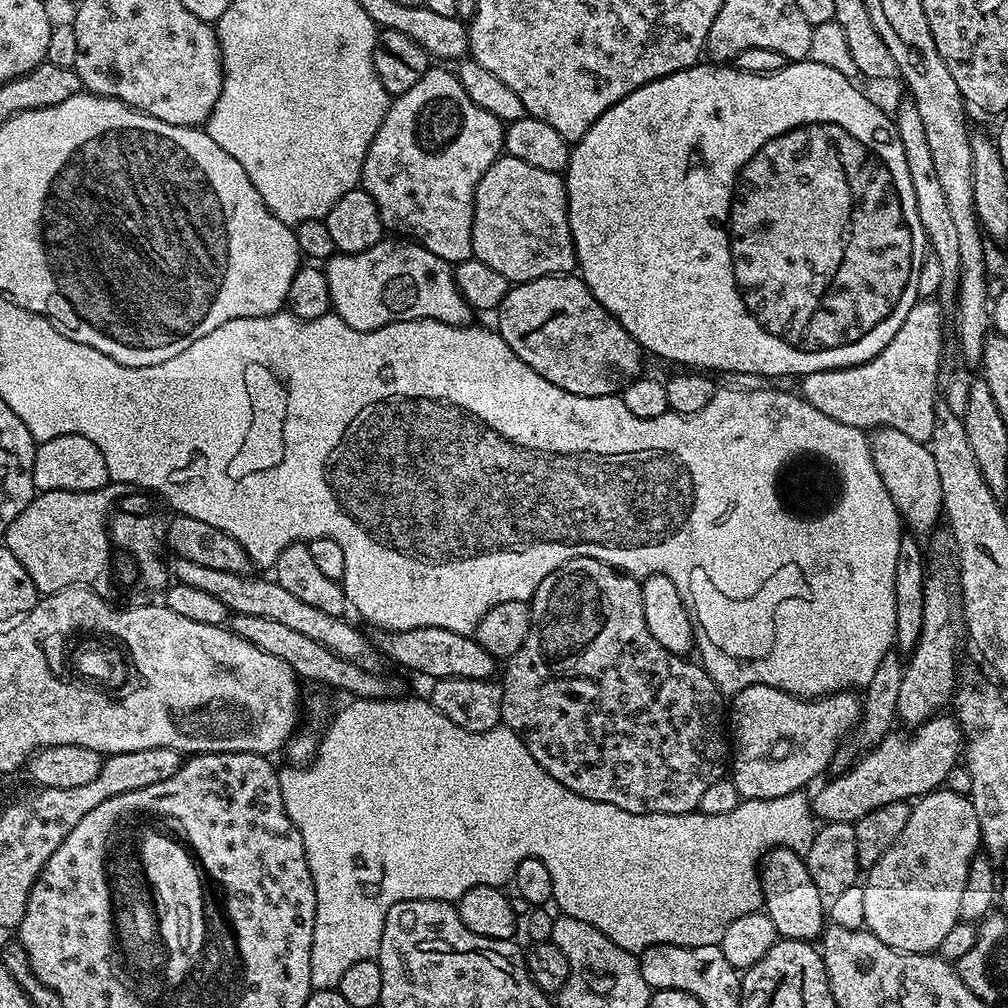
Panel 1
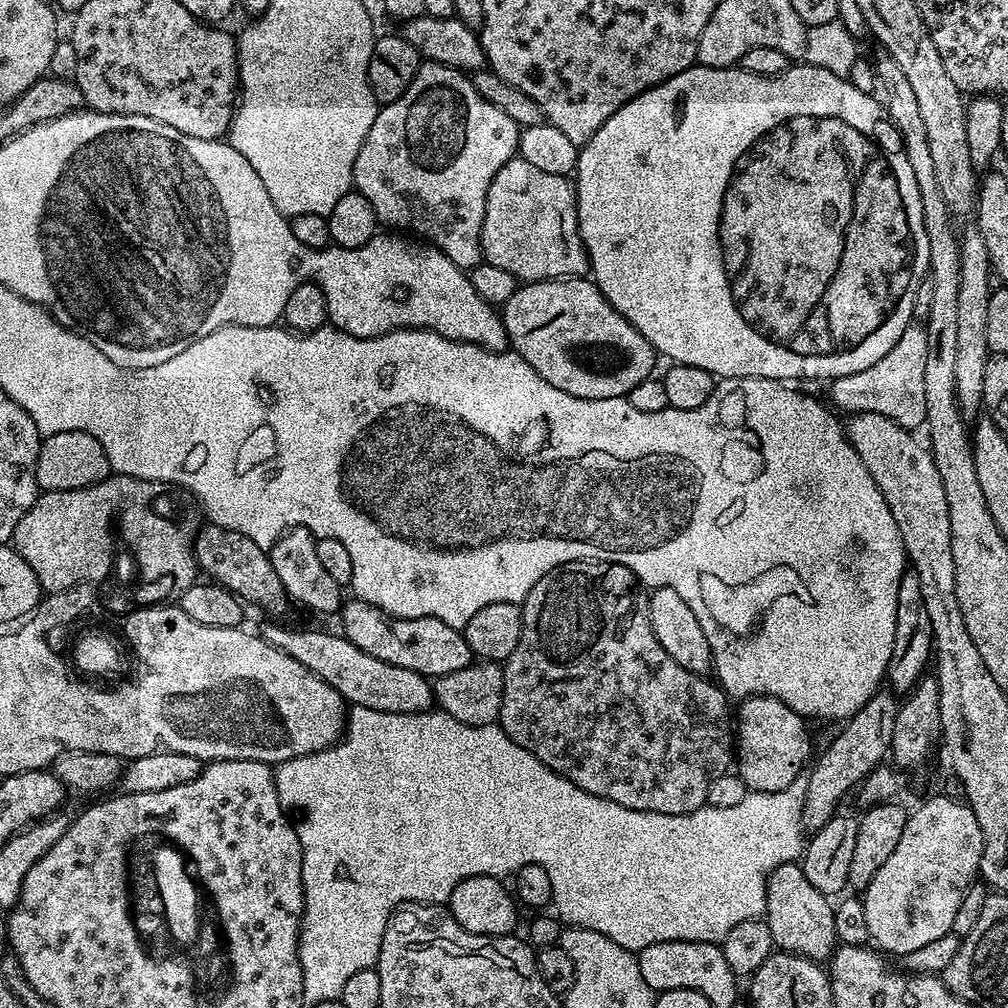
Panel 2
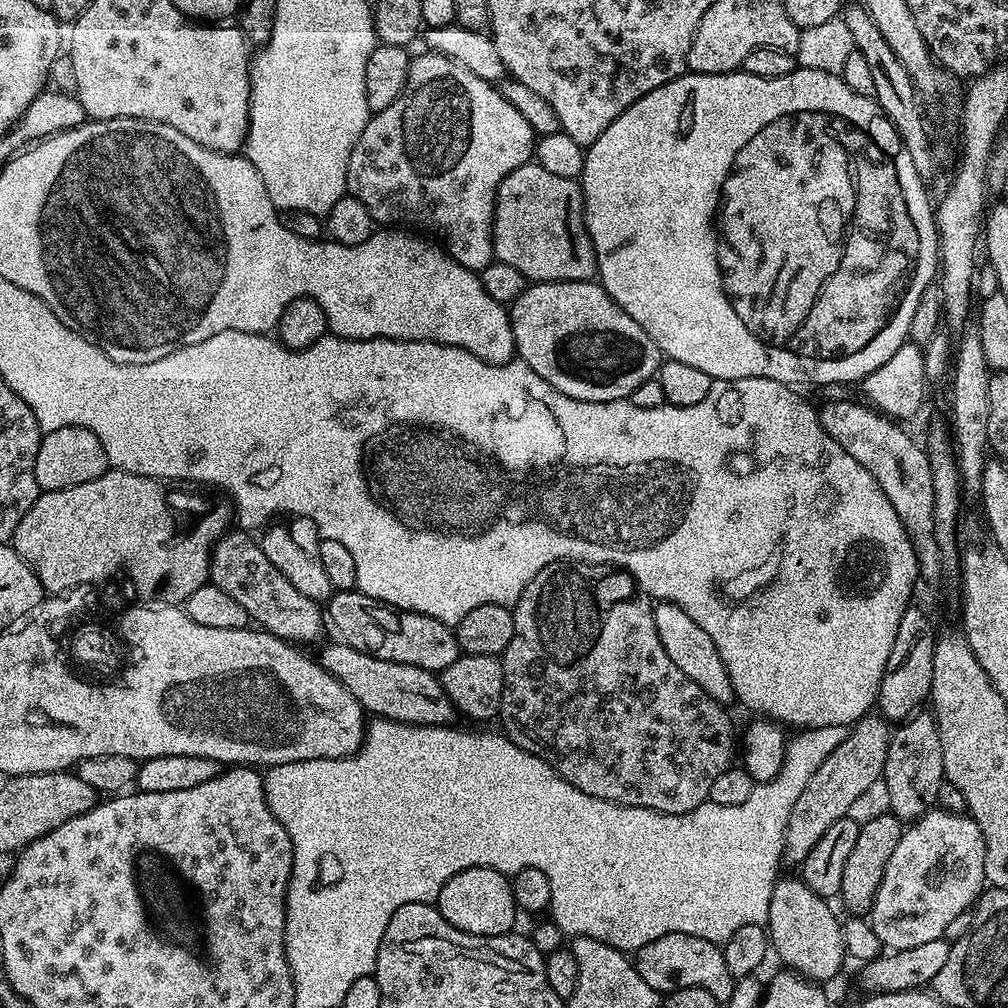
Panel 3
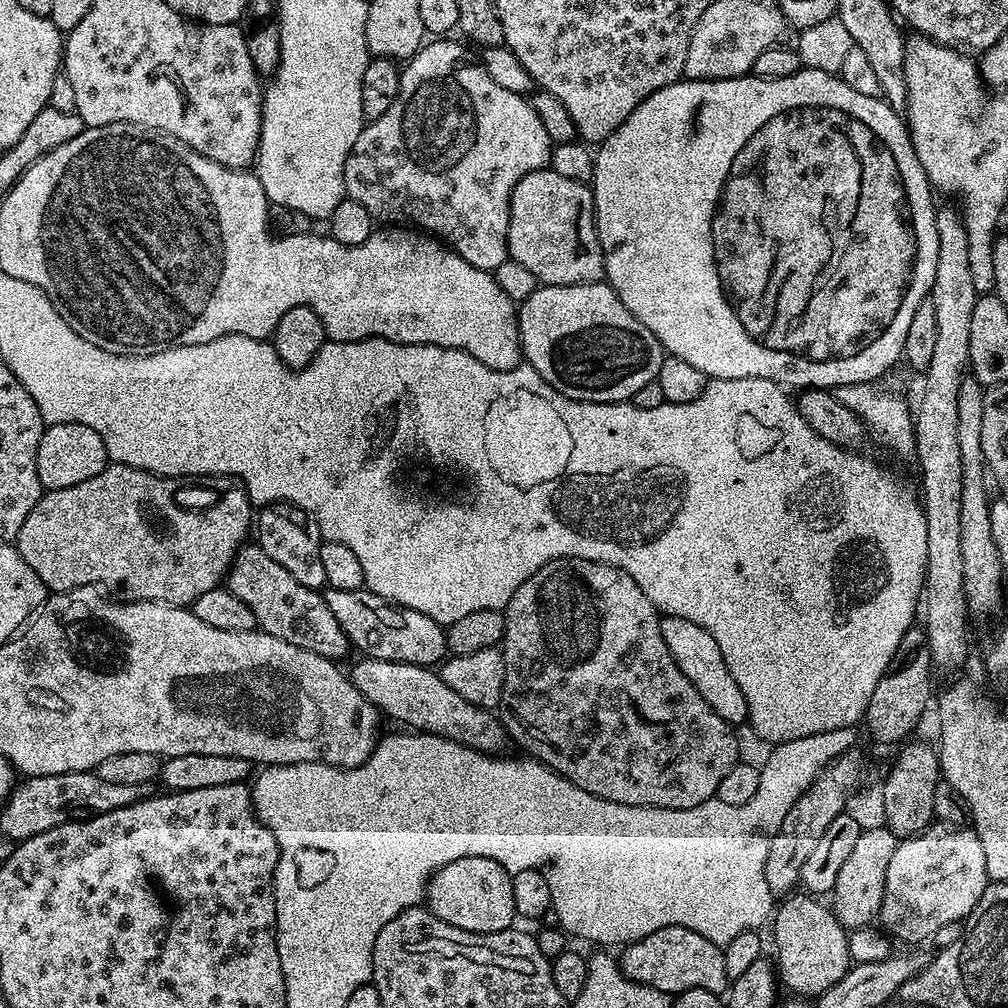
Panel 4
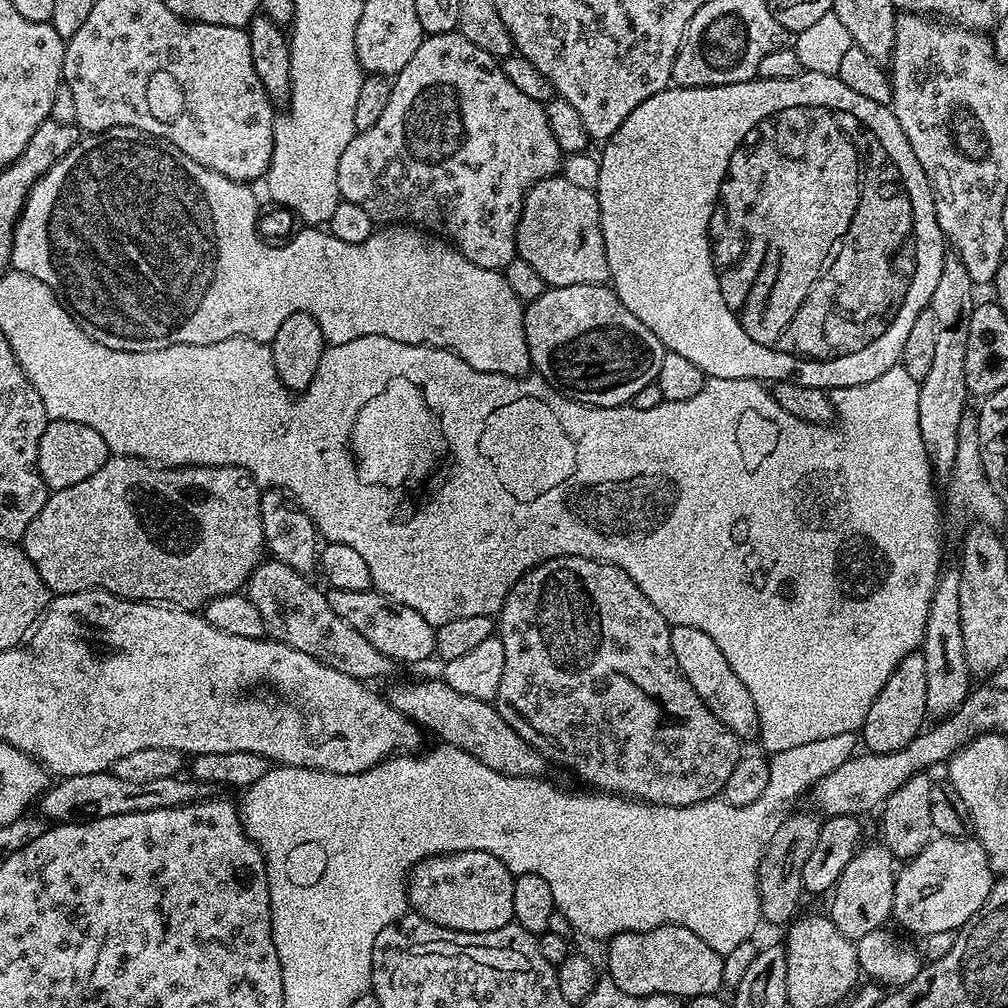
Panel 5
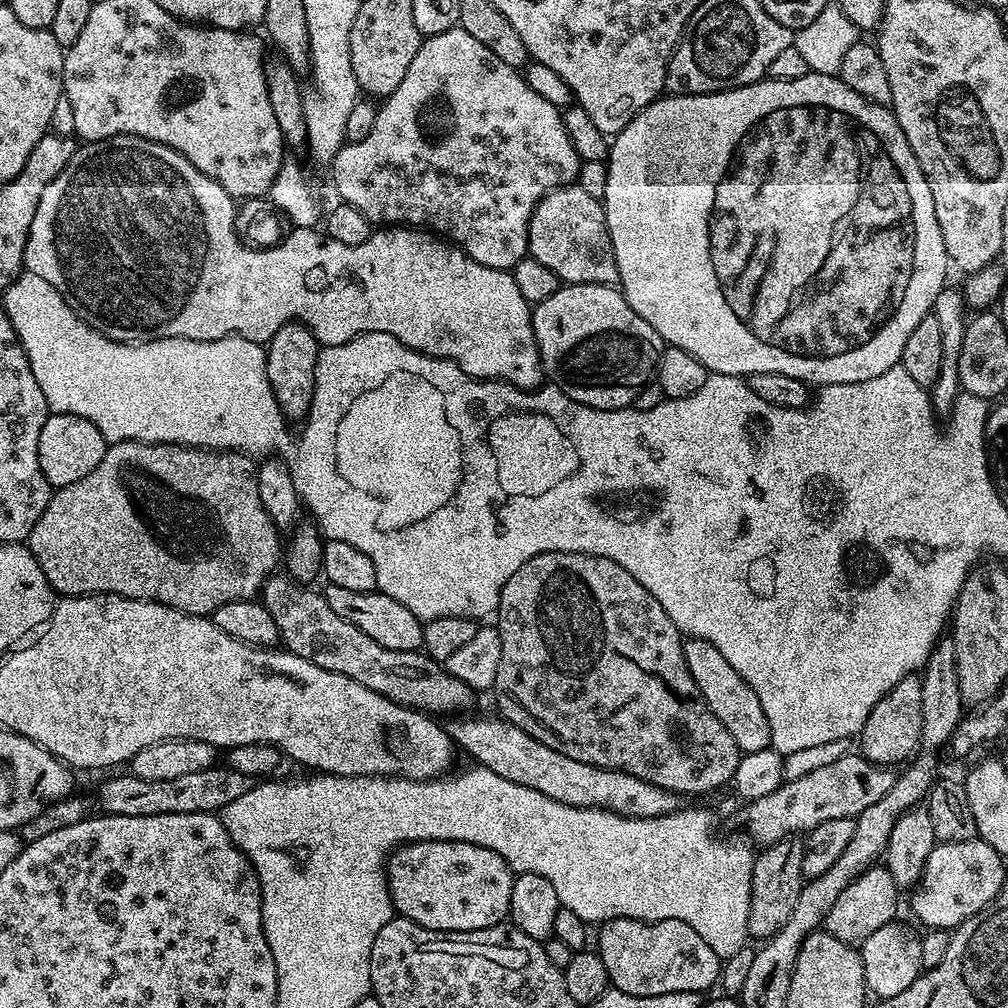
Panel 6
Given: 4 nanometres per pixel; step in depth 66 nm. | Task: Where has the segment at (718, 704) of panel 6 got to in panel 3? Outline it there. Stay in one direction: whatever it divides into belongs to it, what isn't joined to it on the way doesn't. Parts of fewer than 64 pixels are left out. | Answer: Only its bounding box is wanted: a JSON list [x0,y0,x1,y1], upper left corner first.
[654,602,736,706]

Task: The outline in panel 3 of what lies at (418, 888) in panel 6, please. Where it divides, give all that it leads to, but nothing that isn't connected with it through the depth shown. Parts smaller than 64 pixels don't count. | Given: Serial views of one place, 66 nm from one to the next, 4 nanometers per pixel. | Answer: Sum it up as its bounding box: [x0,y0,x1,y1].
[435,868,518,936]

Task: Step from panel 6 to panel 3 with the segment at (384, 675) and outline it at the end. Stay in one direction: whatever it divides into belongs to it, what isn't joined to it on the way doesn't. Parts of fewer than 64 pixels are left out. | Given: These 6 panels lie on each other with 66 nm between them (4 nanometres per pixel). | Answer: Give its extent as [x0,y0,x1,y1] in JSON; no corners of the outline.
[208,530,326,646]

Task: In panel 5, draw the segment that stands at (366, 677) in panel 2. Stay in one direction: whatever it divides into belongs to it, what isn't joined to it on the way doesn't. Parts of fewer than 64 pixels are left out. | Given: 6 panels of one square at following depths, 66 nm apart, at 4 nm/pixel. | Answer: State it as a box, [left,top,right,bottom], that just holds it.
[386,678,545,777]

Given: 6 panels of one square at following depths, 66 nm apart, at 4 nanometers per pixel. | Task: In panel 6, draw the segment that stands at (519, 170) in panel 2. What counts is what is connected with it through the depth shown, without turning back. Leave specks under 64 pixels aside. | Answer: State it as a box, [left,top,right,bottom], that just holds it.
[528,182,620,285]

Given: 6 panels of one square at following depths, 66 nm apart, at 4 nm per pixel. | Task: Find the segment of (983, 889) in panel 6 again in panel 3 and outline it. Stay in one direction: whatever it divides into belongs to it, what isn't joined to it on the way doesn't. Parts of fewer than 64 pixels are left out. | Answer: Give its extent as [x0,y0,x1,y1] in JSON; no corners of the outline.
[870,806,985,952]

